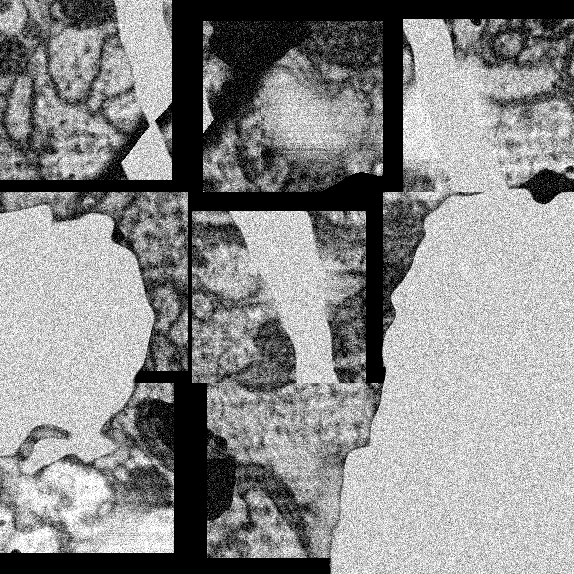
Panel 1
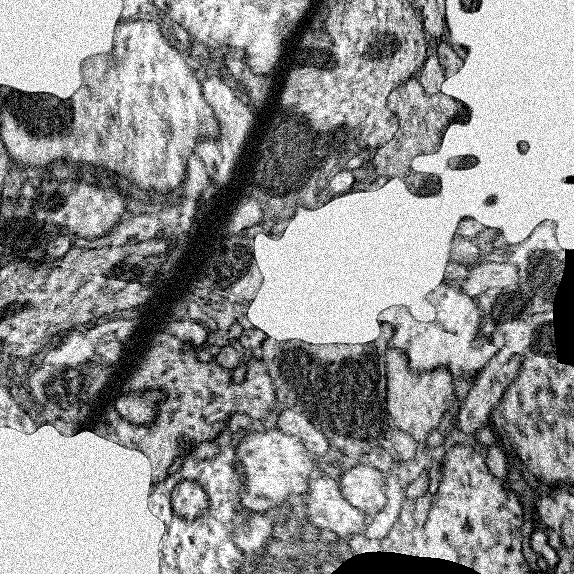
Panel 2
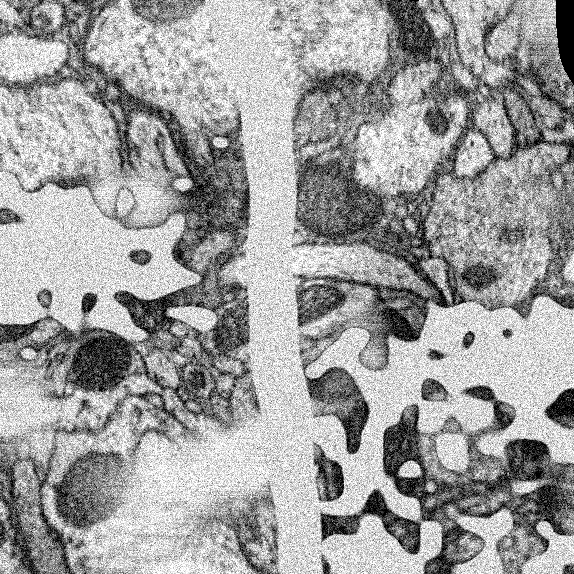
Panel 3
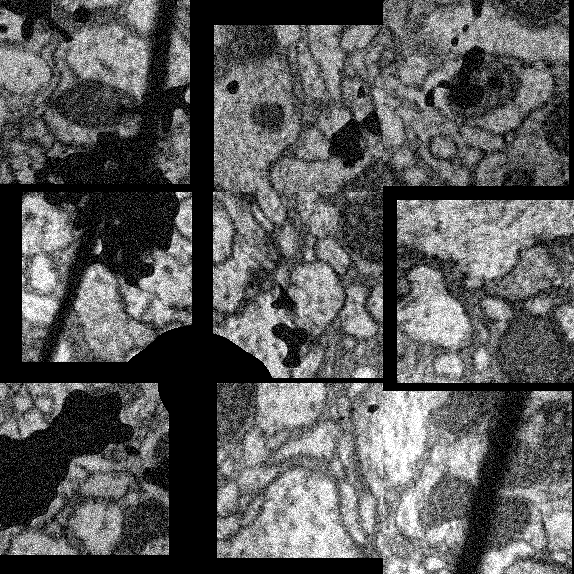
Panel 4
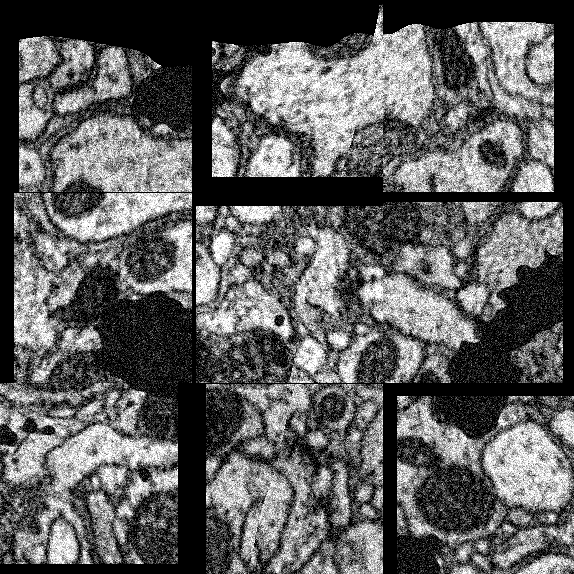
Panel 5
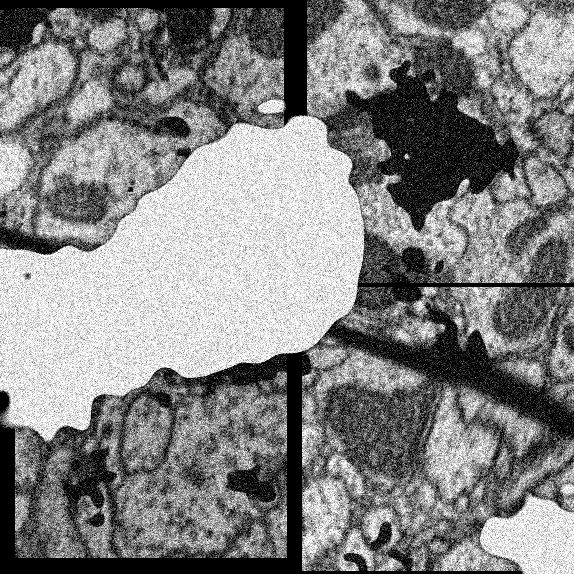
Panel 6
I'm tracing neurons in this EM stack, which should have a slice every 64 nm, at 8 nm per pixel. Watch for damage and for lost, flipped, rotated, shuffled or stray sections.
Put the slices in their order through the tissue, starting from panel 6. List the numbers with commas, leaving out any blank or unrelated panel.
6, 2, 1, 4, 3, 5

